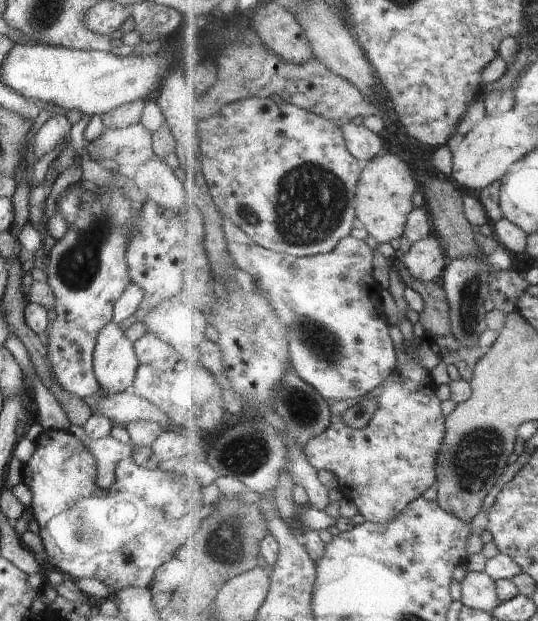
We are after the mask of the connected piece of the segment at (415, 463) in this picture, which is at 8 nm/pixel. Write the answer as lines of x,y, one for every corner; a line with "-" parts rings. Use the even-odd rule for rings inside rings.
414,337
409,342
403,340
401,350
397,350
398,361
396,370
392,375
389,375
389,378
382,384
380,393
376,397
379,403
379,408
377,409
375,416
373,416
371,419
371,422
365,426
365,428
351,428
343,421
334,419
332,426
329,427
323,434
315,437
305,448
305,455
309,464
311,464
311,466
313,466
316,470
328,470
337,476
339,490
341,493
343,493
343,496
350,499
355,506
357,506
360,514
364,516
365,520
374,523
380,523
383,521
388,521
389,519
397,518
401,512
408,507
409,503
423,496
423,494
425,494
429,488
433,488
437,482
438,474
436,468
438,465
440,450
444,446
443,442
447,432
446,416
443,416
443,412
441,412
441,400
439,400
437,392
435,392
436,384
433,382
430,372
426,368
423,368
423,365
418,360
415,360
411,355
408,354
408,350
412,349
417,343
420,342
421,339

